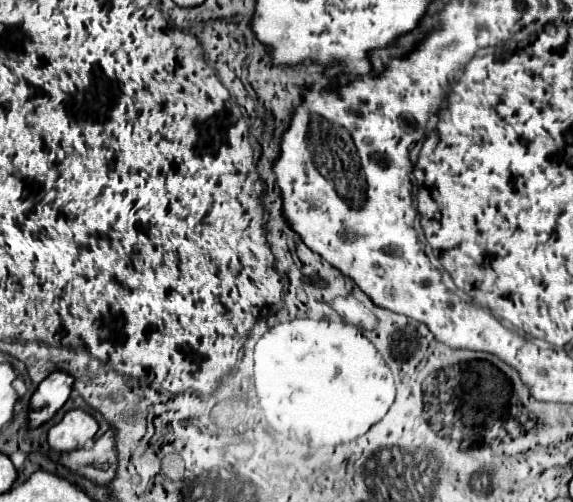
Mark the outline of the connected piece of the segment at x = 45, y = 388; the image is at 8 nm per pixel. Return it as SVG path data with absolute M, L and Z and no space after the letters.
M61 370L51 372L35 390L31 398L31 410L43 408L43 422L47 422L67 400L73 388L73 376Z

